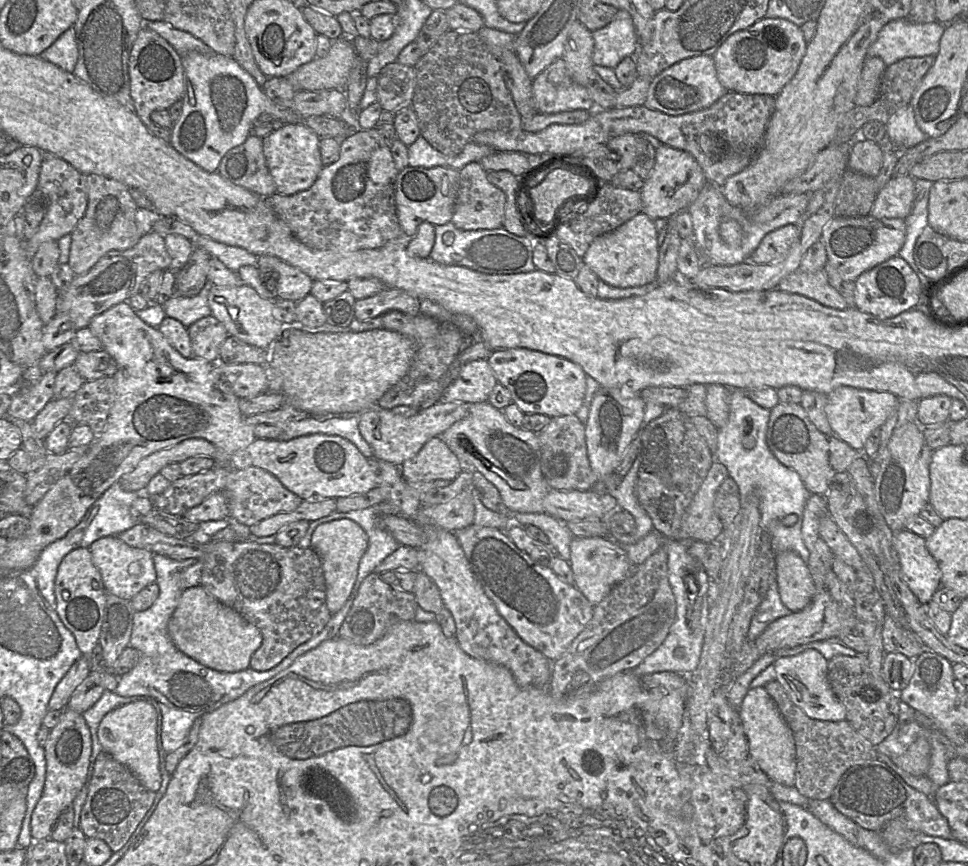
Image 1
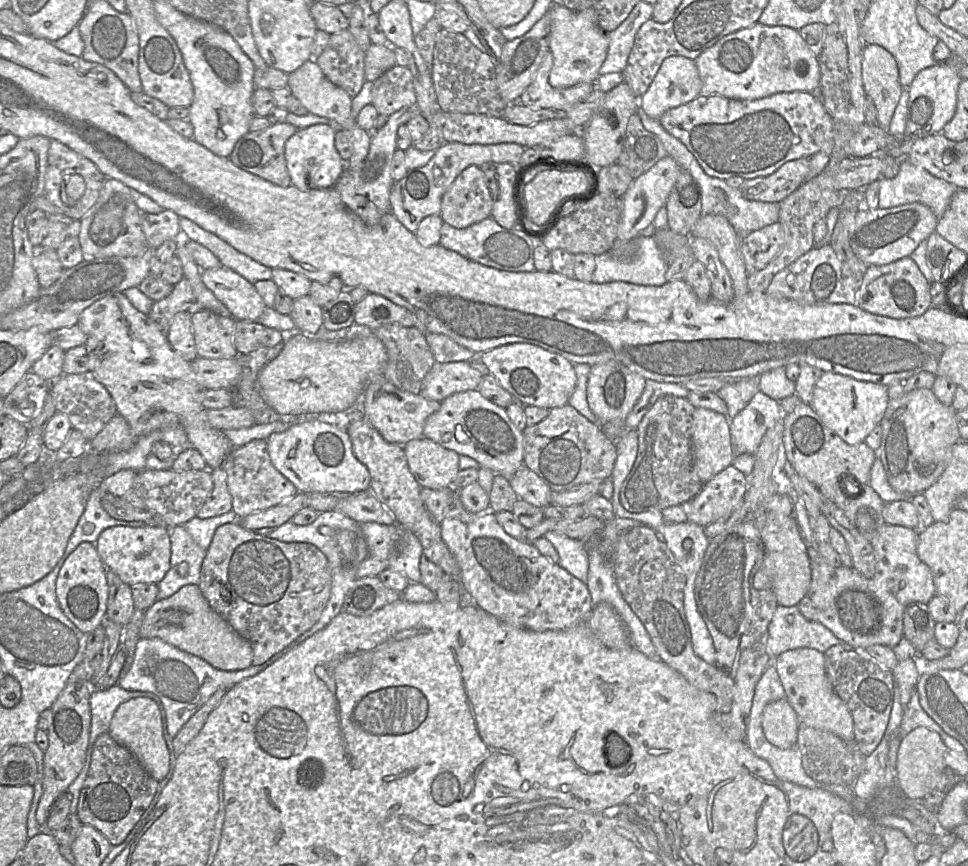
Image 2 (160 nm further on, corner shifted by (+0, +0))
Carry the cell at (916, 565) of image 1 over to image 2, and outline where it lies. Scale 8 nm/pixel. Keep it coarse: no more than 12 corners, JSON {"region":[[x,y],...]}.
{"region":[[885,523],[865,578],[808,547],[806,619],[862,651],[893,648],[936,594],[918,531]]}

